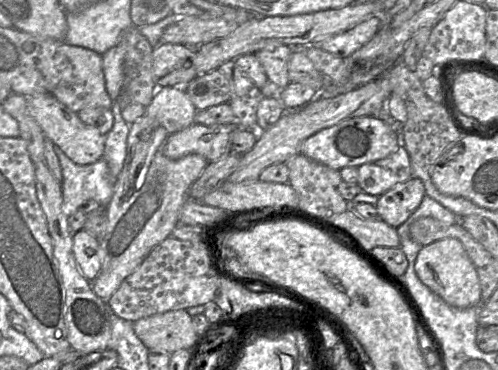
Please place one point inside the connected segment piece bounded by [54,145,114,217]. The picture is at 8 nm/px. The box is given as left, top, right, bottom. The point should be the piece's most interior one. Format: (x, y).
(80, 183)

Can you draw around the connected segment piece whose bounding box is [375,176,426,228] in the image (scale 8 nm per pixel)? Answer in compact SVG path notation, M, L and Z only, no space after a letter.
M412 176L379 196L375 206L379 218L391 227L398 228L419 207L425 195L423 182Z

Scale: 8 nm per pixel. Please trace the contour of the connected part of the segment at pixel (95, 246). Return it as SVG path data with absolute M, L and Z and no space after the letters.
M85 230L75 232L73 254L82 275L92 282L101 270L99 240Z

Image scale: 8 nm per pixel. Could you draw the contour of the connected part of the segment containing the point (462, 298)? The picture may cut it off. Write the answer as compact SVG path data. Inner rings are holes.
M443 238L425 245L415 260L419 279L447 304L458 307L478 307L482 304L477 271L463 244L456 238Z

